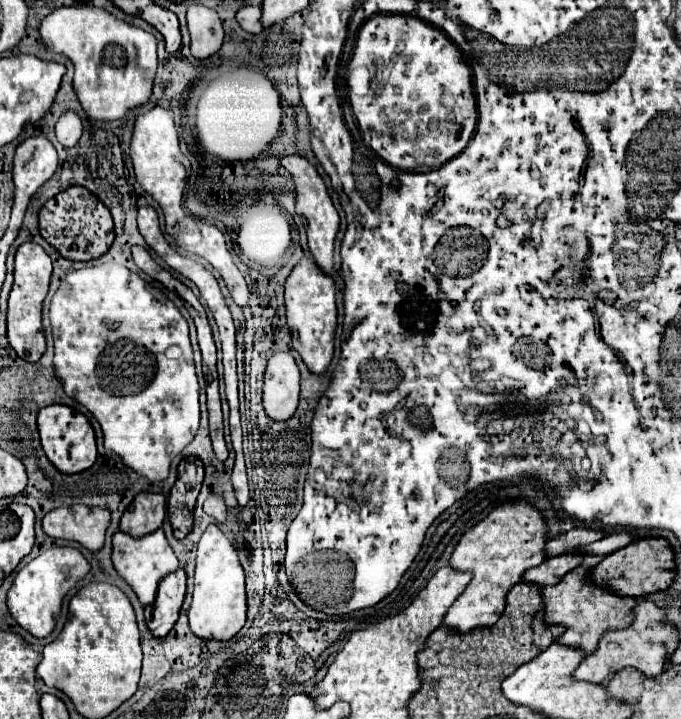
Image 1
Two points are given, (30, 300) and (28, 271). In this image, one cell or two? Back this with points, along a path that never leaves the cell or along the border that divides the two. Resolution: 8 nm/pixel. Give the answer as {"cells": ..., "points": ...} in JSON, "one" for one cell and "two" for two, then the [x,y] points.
{"cells":"one","points":[[29,280]]}

